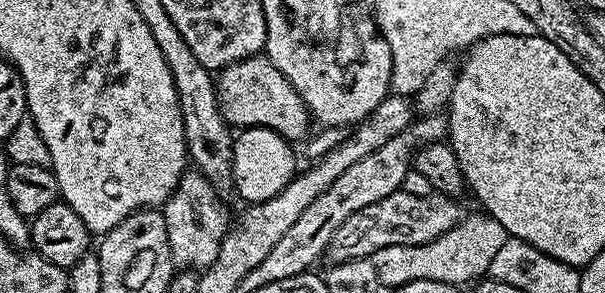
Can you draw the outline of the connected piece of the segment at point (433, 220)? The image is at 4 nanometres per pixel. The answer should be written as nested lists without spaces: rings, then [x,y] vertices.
[[[401,191],[388,195],[387,198],[380,199],[376,203],[368,203],[368,207],[360,207],[356,215],[348,215],[344,223],[336,230],[336,235],[328,243],[324,254],[327,262],[339,265],[352,259],[373,258],[376,251],[384,247],[393,245],[433,245],[436,239],[440,239],[448,231],[459,228],[463,224],[462,209],[458,206],[459,202],[452,197],[446,197],[443,193],[429,193],[421,197],[420,195],[408,195]]]

